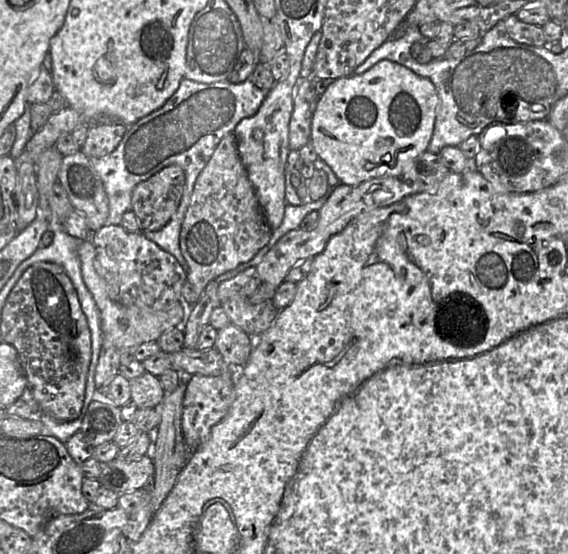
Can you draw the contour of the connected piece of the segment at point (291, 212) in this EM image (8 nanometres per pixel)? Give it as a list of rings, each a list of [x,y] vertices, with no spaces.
[[[286,166],[285,195],[287,204],[285,206],[285,214],[281,225],[277,229],[273,230],[272,237],[267,245],[261,248],[250,261],[242,263],[236,268],[218,276],[215,279],[217,283],[219,284],[220,282],[229,280],[247,268],[257,267],[257,265],[262,261],[268,251],[279,241],[282,236],[291,230],[300,228],[300,224],[306,215],[312,211],[319,211],[322,208],[333,190],[334,187],[330,187],[329,185],[327,193],[322,198],[308,204],[303,204],[297,194],[296,189],[292,185],[291,171]]]

